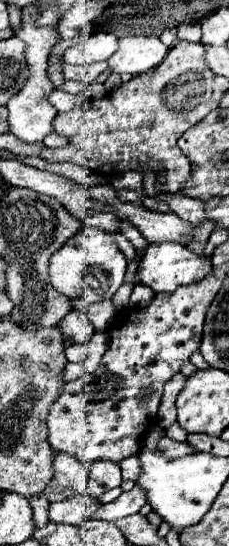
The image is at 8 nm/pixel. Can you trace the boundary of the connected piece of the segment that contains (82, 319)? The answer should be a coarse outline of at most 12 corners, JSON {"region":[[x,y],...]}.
{"region":[[72,309],[58,323],[64,339],[86,343],[94,335],[88,315]]}

